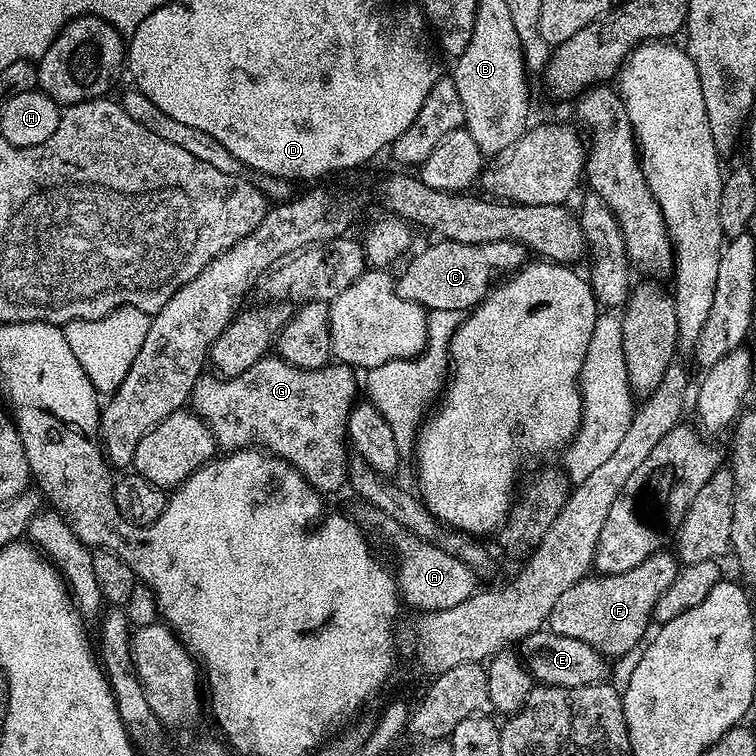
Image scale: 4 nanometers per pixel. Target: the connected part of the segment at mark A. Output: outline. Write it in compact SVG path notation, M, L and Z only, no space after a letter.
M361 503L354 520L361 529L369 528L377 532L390 547L396 551L396 560L400 563L400 569L395 569L394 577L398 585L398 591L403 601L420 608L421 613L437 612L438 610L450 610L466 598L470 598L478 590L477 573L470 566L466 566L458 557L444 551L439 543L427 544L427 539L421 538L414 532L407 532L393 516L388 516L382 510L372 508L368 504Z

